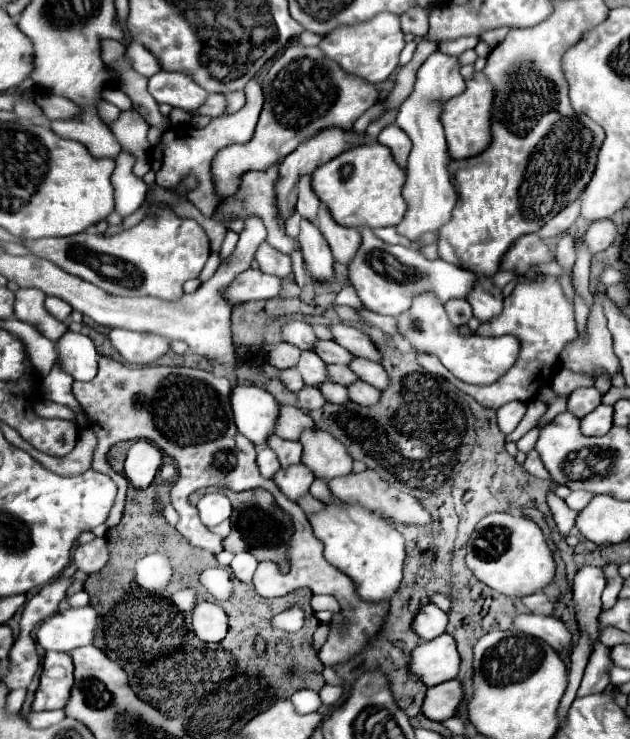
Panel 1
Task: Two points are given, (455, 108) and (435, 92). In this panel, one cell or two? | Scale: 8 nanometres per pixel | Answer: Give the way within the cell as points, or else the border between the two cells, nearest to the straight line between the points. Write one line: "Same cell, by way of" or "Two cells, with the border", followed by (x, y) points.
Two cells, with the border (453, 160), (447, 150), (445, 129), (441, 123), (440, 116), (444, 104), (465, 91), (465, 80)

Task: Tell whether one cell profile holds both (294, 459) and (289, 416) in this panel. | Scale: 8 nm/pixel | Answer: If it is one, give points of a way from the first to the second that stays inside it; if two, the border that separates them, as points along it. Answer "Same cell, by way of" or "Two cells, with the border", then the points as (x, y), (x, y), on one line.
Two cells, with the border (275, 434), (279, 435), (282, 439), (287, 439), (288, 441), (300, 442)

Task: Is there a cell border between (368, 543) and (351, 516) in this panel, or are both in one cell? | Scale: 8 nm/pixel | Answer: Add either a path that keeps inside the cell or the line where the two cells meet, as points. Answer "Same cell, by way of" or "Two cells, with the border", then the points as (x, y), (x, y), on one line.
Same cell, by way of (371, 534)

